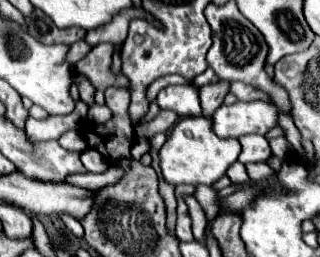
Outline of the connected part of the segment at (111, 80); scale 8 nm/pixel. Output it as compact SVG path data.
M98 44L74 68L76 72L88 76L92 86L98 90L106 90L110 86L124 86L130 90L128 78L122 72L112 72L112 52L114 44Z

